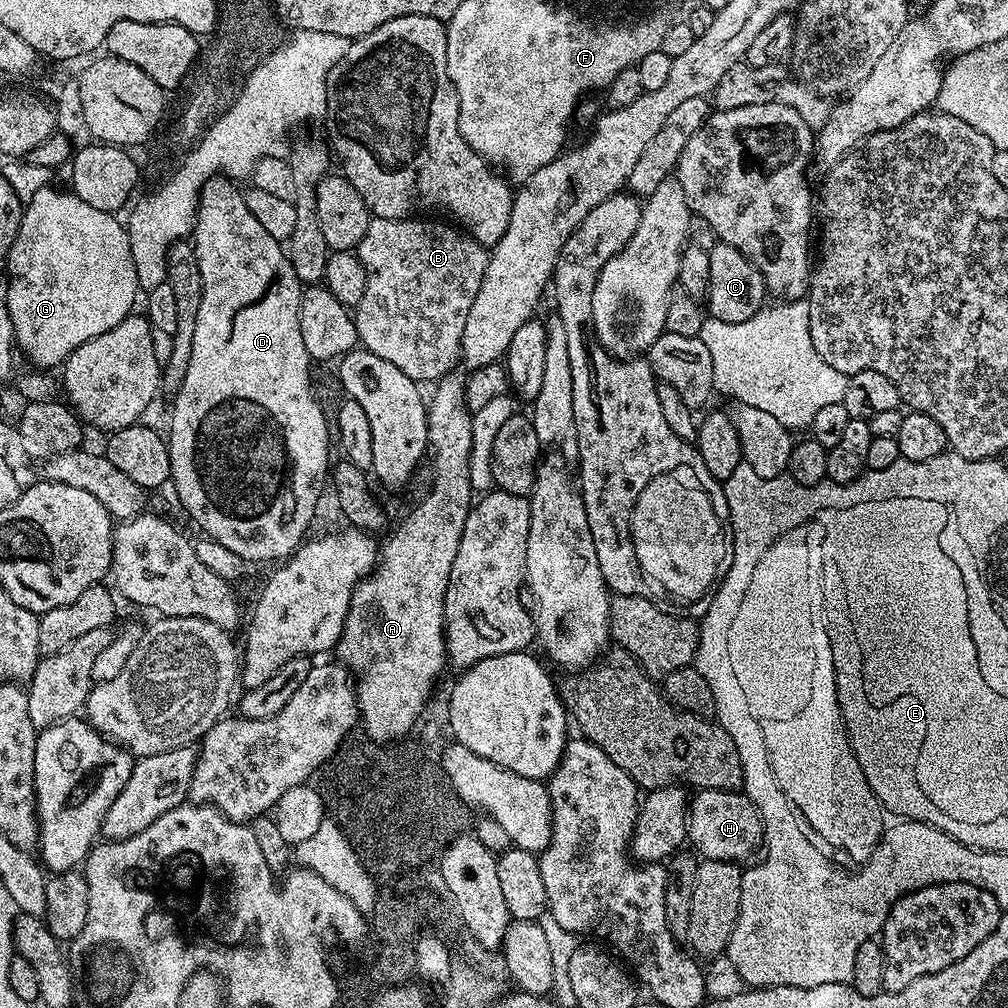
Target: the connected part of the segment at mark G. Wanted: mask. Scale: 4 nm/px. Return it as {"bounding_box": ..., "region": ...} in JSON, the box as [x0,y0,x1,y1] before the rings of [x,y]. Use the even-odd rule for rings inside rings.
{"bounding_box":[4,186,140,366],"region":[[[54,186],[42,188],[27,201],[23,212],[21,213],[20,226],[18,234],[15,236],[14,243],[11,244],[10,254],[8,255],[8,263],[6,270],[10,272],[10,282],[6,290],[4,303],[10,314],[12,328],[15,330],[15,338],[17,347],[28,356],[29,360],[38,366],[54,366],[61,365],[64,360],[81,345],[82,342],[88,341],[92,337],[98,337],[107,330],[112,330],[114,326],[118,326],[133,311],[133,304],[136,300],[136,294],[140,292],[137,280],[136,268],[134,268],[134,260],[129,244],[128,231],[125,225],[116,220],[113,213],[98,210],[89,203],[82,201],[75,193],[65,190],[54,189]]]}

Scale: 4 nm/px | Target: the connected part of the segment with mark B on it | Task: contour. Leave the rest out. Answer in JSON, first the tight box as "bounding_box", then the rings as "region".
{"bounding_box":[354,216,489,382],"region":[[[377,216],[369,219],[362,242],[354,249],[368,274],[366,294],[354,309],[356,335],[365,349],[388,362],[394,362],[402,374],[417,382],[435,382],[457,367],[460,360],[462,330],[466,316],[478,298],[478,286],[486,274],[489,253],[485,245],[473,240],[463,231],[455,232],[453,225],[435,224],[432,220],[405,218],[391,220]]]}

